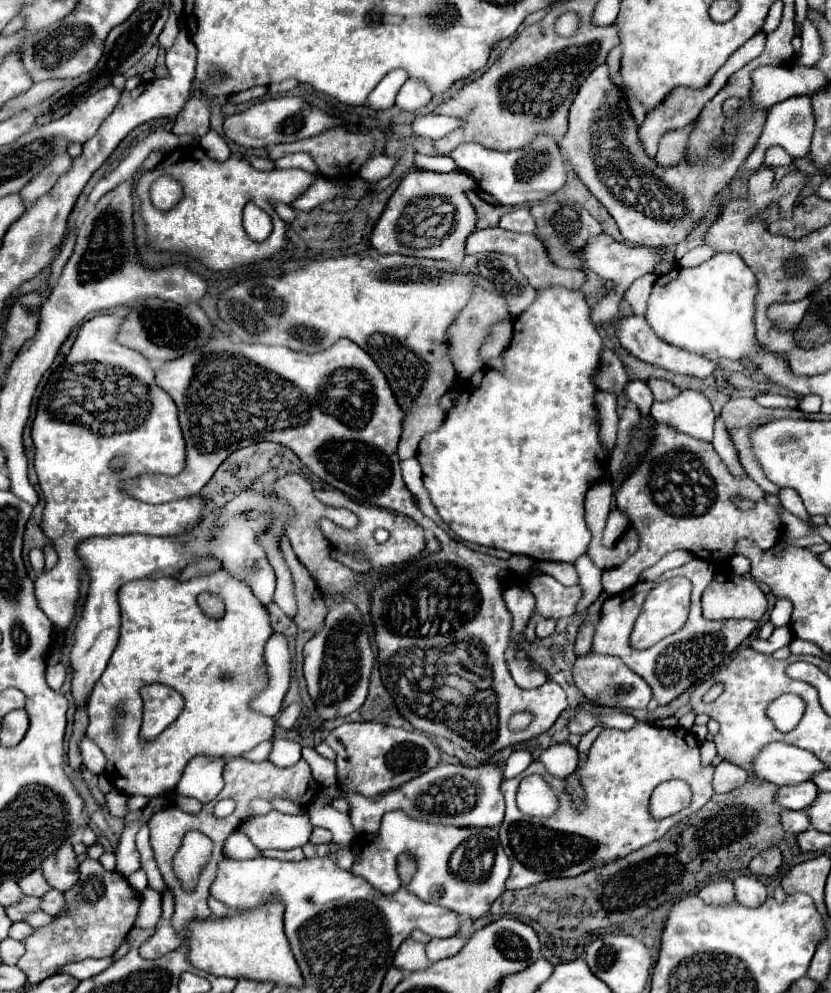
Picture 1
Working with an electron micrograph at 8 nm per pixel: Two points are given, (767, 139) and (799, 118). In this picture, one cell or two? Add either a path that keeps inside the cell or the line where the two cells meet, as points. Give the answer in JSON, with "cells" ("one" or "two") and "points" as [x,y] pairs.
{"cells":"one","points":[[794,125]]}

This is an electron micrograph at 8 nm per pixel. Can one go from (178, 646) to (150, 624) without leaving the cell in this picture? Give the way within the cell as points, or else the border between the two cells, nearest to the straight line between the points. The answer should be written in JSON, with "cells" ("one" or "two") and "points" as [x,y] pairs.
{"cells":"one","points":[[171,628]]}

